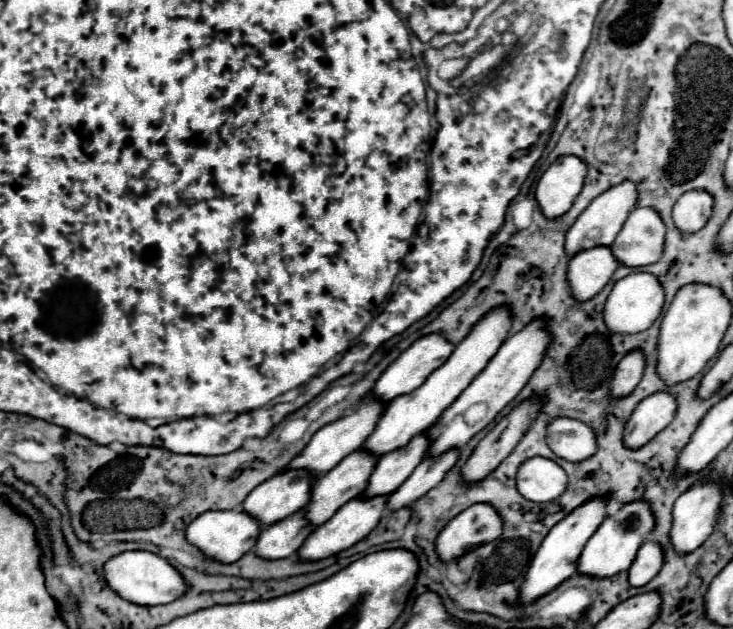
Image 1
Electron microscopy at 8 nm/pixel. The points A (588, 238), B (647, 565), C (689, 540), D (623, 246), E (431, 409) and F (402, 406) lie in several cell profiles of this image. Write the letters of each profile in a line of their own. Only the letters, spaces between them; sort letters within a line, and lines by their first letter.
A
B
C
D
E F

